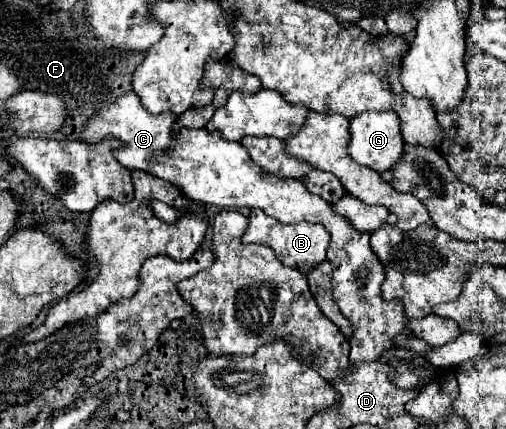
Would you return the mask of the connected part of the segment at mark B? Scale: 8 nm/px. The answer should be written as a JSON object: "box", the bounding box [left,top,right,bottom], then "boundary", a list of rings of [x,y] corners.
{"box":[242,209,330,267],"boundary":[[[252,209],[248,219],[250,219],[250,223],[248,223],[248,229],[246,229],[242,241],[244,243],[262,243],[262,245],[272,247],[282,265],[288,265],[288,267],[316,265],[326,259],[330,233],[322,225],[314,225],[308,221],[298,221],[298,223],[286,225],[286,223],[280,223],[280,221],[268,217],[262,209]]]}

